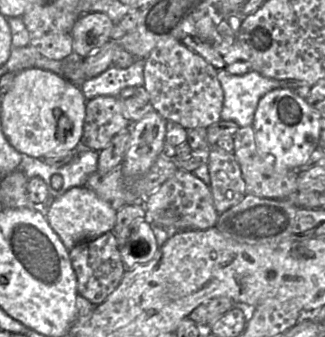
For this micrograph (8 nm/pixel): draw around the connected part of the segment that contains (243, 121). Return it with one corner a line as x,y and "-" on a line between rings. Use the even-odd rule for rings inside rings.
218,70
217,78
223,90
221,120
234,121
239,127
252,126
259,100
271,90
286,88
287,80
267,78
256,71
233,75

